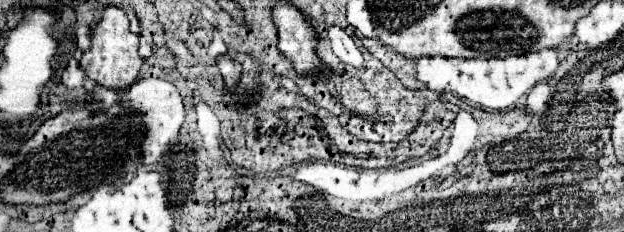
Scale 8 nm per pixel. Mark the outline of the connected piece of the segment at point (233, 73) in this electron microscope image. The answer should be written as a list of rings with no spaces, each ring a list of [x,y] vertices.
[[[220,56],[220,58],[218,58],[218,68],[220,68],[222,76],[224,76],[224,82],[226,82],[230,88],[240,80],[240,64],[234,62],[234,60],[230,60],[228,56]]]

